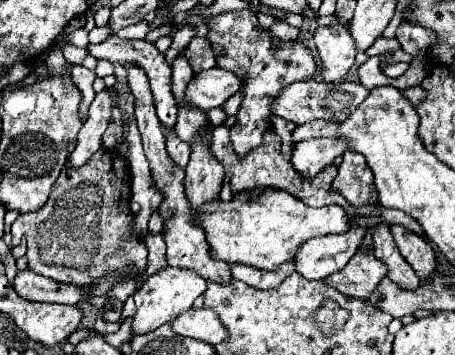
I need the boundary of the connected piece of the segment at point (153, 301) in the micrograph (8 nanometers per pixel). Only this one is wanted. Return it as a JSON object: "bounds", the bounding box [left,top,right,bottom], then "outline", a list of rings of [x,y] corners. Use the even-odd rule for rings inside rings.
{"bounds":[133,266,207,334],"outline":[[[167,266],[167,268],[159,270],[157,274],[149,276],[135,294],[137,314],[133,318],[133,334],[147,334],[147,332],[159,328],[161,324],[171,322],[177,314],[189,310],[193,306],[193,300],[197,296],[201,296],[205,292],[205,288],[207,288],[205,278],[197,276],[197,272],[183,270],[183,268]]]}

